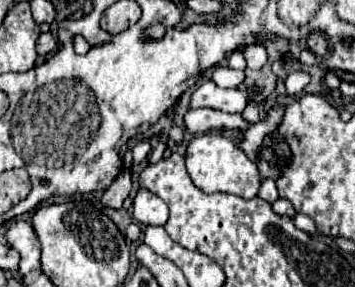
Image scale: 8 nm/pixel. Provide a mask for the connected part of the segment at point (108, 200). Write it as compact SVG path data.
M123 171L113 183L111 187L103 193L101 197L101 205L103 207L111 207L111 209L121 209L125 197L129 195L131 189L131 175L127 171Z

